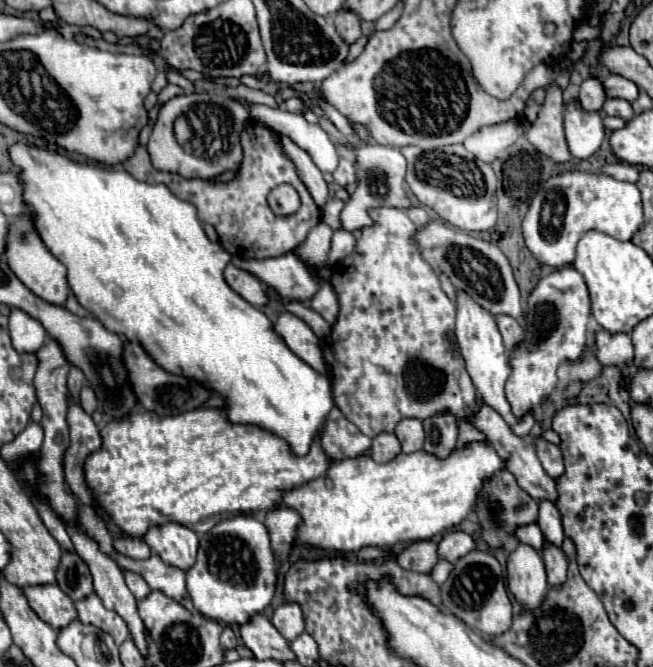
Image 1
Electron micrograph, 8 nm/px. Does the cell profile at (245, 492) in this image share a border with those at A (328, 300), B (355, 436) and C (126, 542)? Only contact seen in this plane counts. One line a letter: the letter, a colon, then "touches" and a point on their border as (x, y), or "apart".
A: apart
B: touches (323, 450)
C: touches (131, 535)

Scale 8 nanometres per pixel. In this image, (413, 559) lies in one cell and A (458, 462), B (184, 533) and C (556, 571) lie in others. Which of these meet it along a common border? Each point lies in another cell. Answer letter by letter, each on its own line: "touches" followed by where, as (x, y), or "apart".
A: touches (418, 540)
B: apart
C: apart

